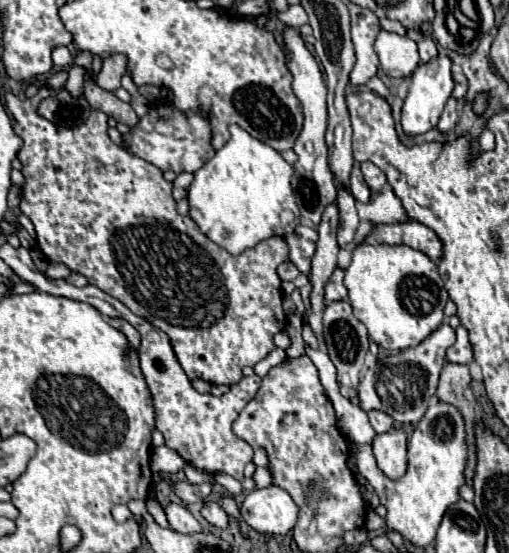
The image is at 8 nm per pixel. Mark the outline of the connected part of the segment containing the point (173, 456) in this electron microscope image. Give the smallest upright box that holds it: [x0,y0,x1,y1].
[150,446,184,474]

